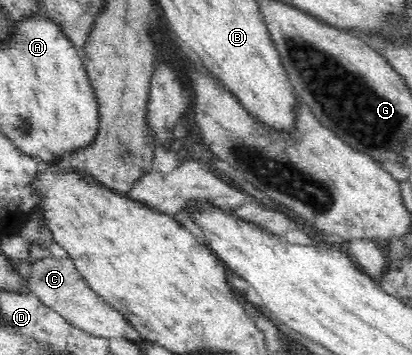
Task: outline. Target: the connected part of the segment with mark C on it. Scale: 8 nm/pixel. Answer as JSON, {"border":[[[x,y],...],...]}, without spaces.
{"border":[[[48,256],[36,260],[31,266],[32,271],[27,278],[27,289],[40,301],[57,311],[70,325],[81,329],[99,338],[124,338],[126,337],[126,327],[129,324],[127,319],[114,309],[109,303],[106,303],[99,294],[92,291],[88,282],[78,273],[73,259],[56,259],[54,256]]]}

